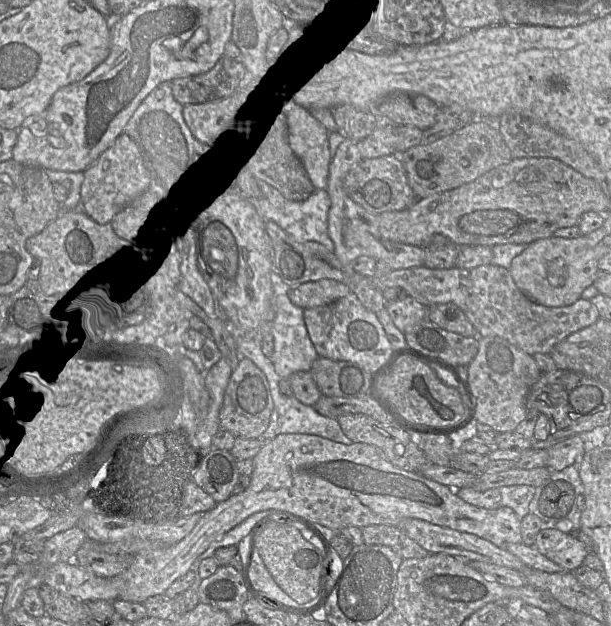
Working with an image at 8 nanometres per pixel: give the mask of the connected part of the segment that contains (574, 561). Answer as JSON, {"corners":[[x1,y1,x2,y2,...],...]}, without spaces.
{"corners":[[552,528,542,529,538,533,534,547,562,567,564,572,574,572,582,566,591,551,576,534,566,534]]}

